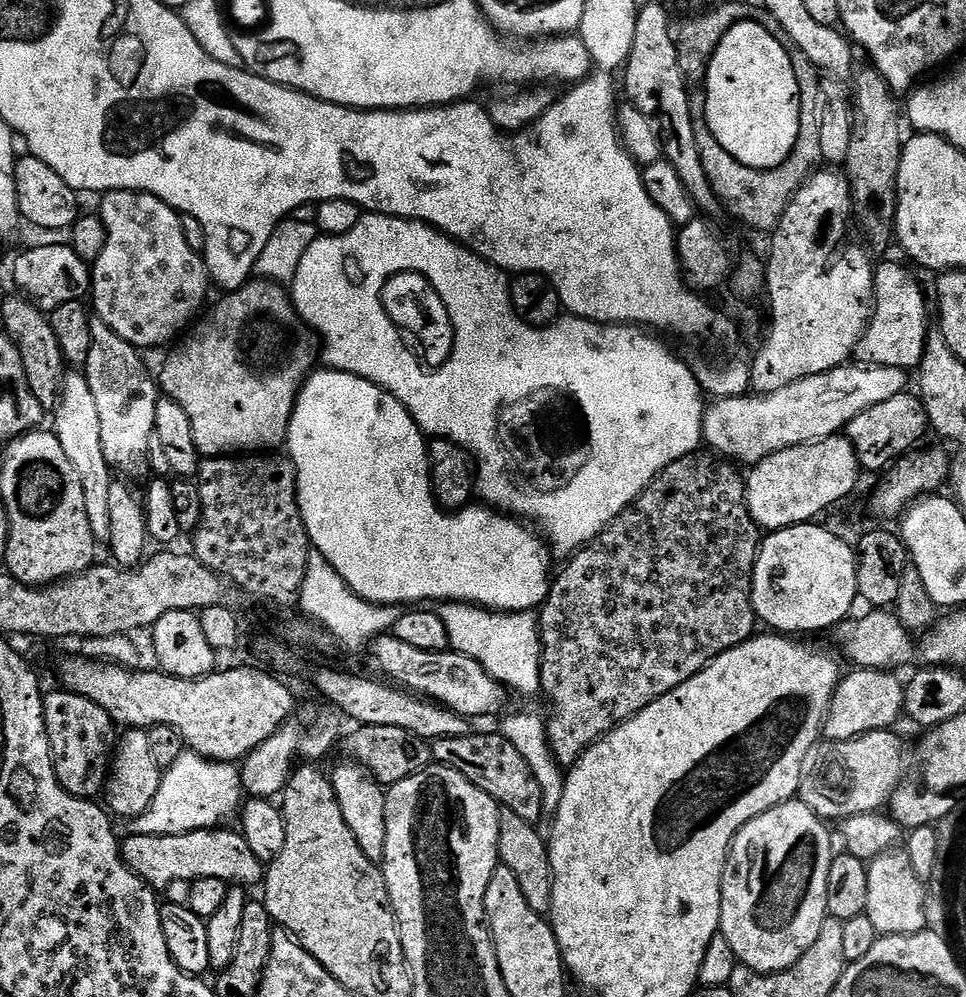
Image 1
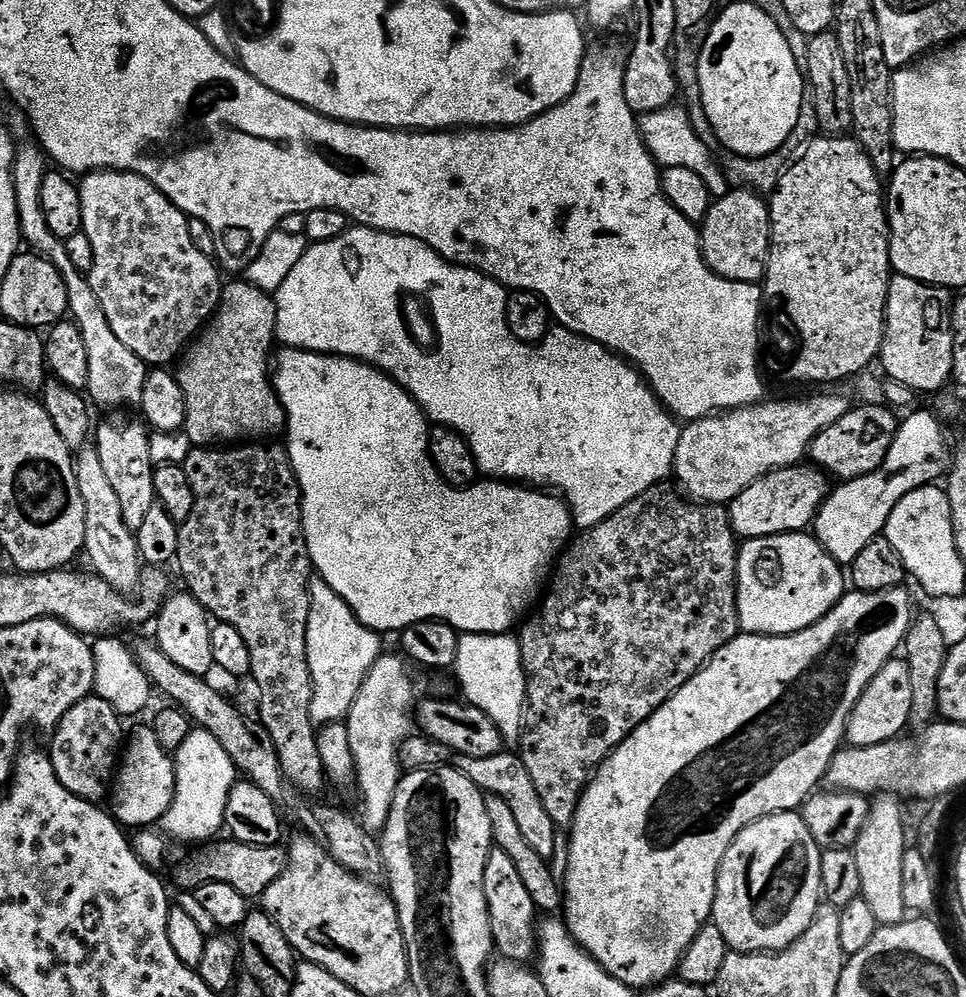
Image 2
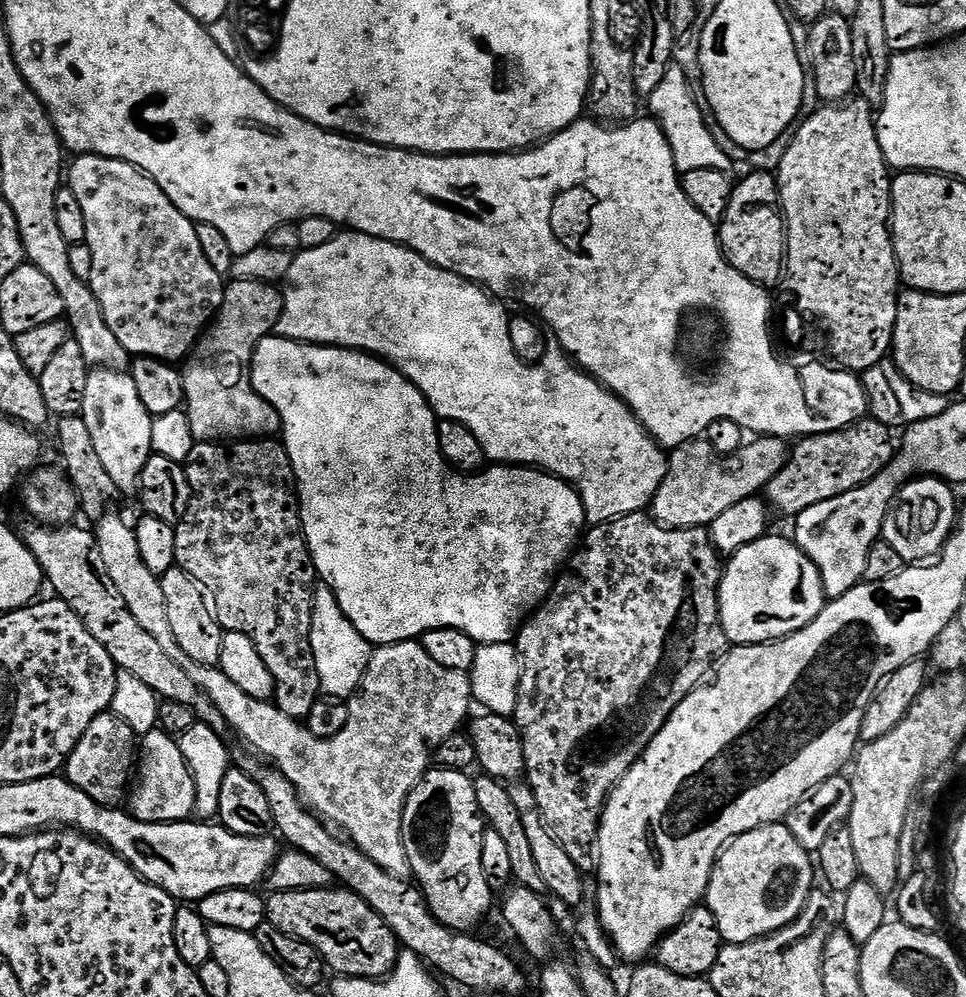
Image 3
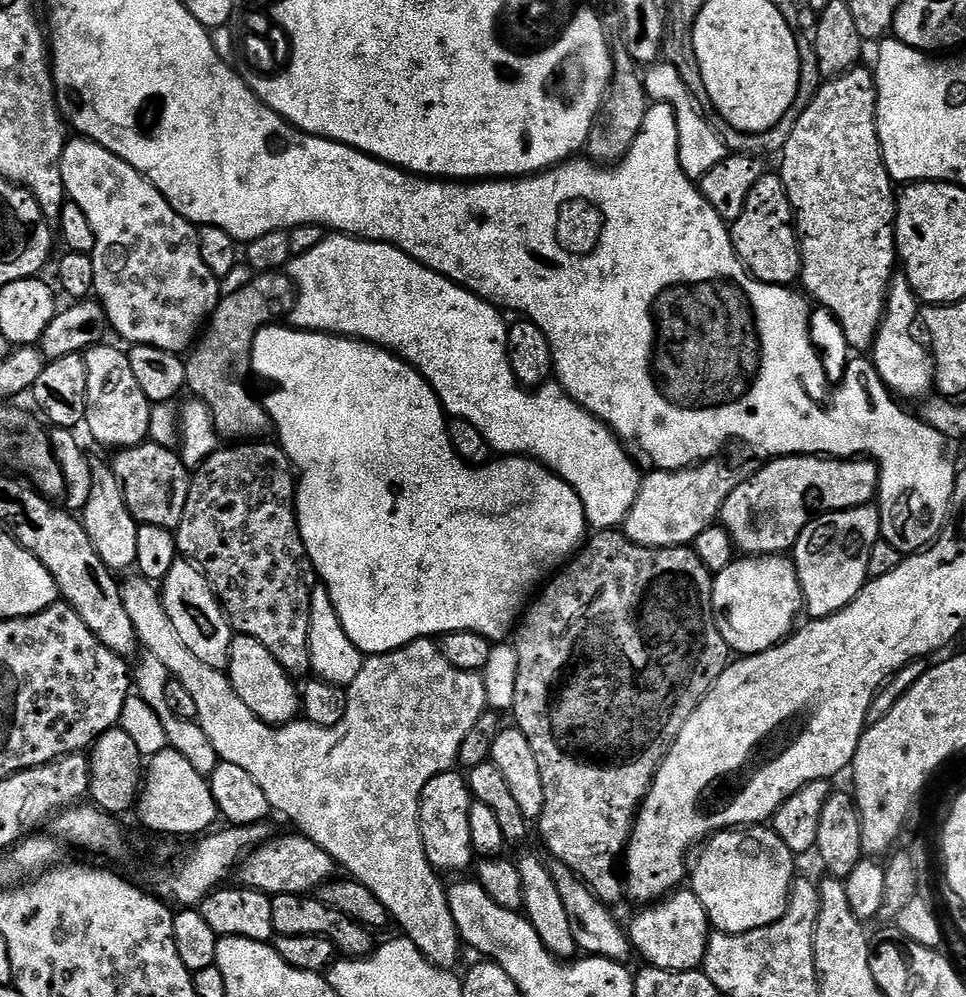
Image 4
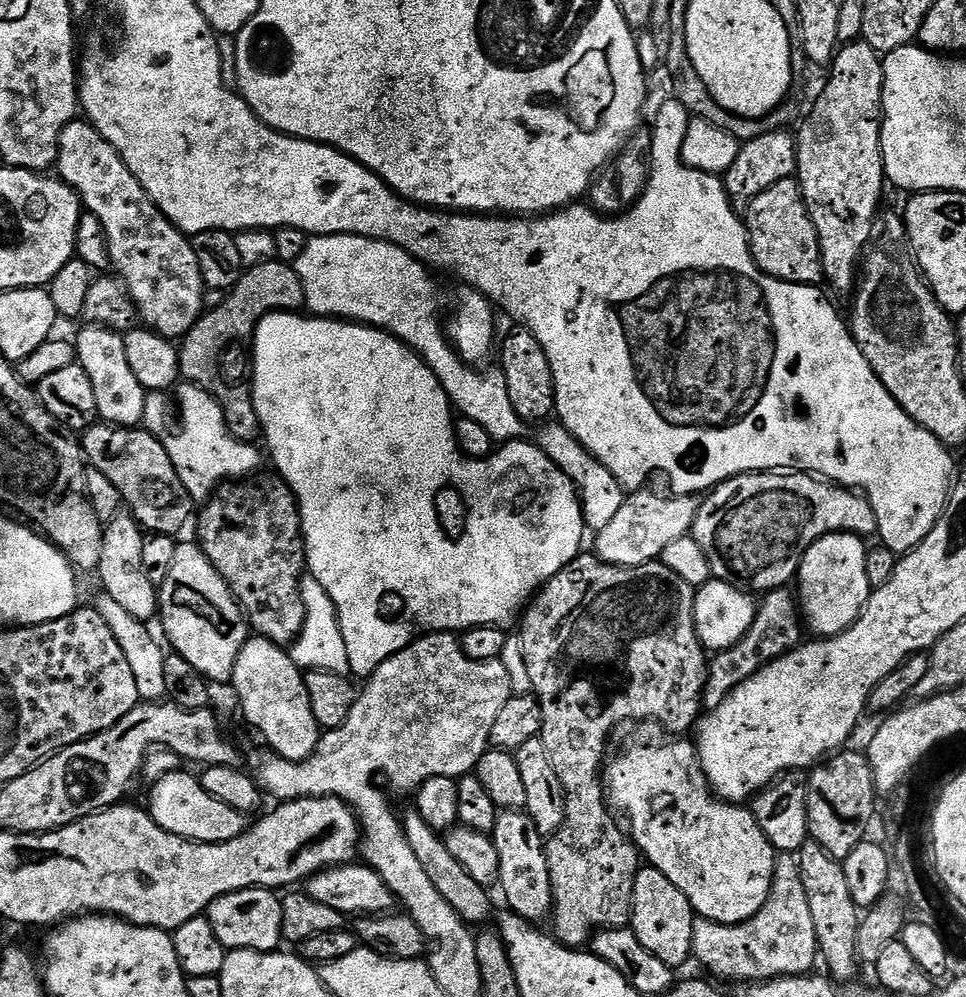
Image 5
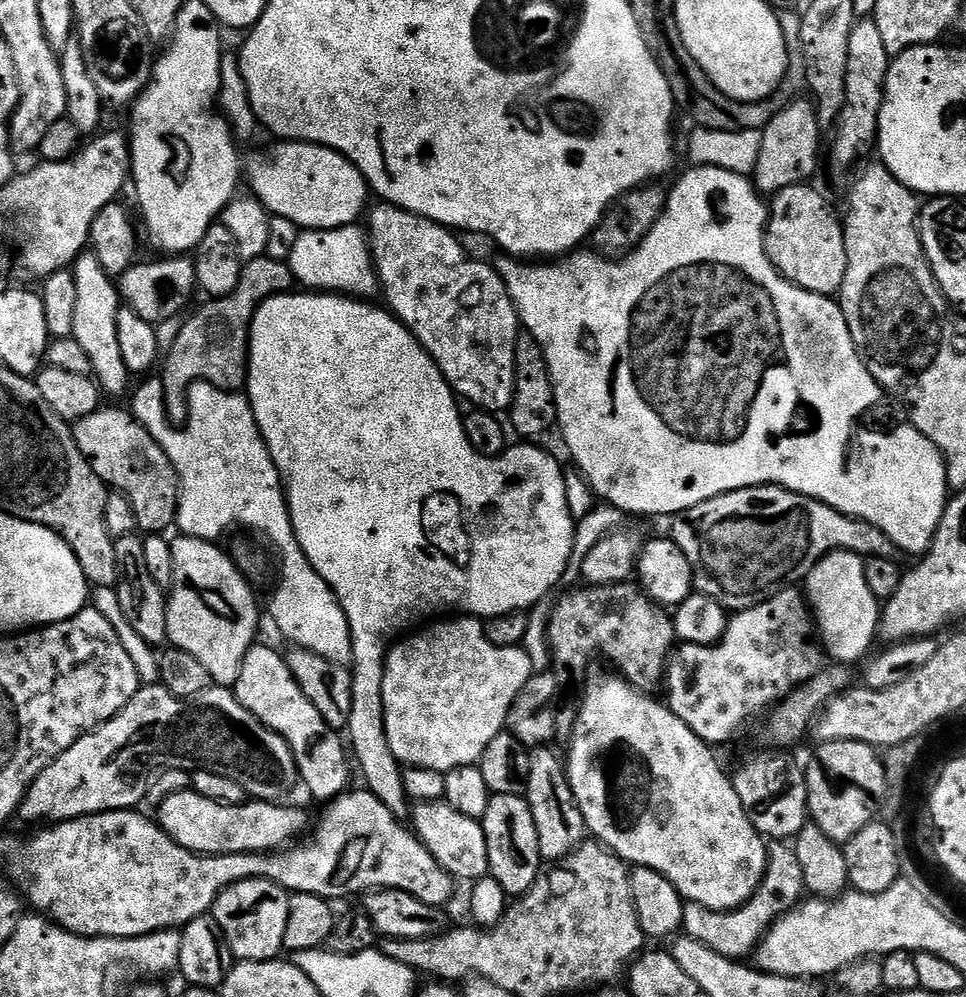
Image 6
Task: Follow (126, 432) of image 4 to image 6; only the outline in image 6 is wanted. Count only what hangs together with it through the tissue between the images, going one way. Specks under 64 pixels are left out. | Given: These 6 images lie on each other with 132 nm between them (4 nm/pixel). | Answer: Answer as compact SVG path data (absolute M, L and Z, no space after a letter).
M90 250L76 257L70 271L78 282L78 302L74 309L71 337L78 342L78 346L82 346L82 350L86 350L92 376L100 385L101 393L105 397L120 396L124 391L127 393L130 373L126 362L122 362L122 350L118 346L118 310L122 307L122 301L117 281L102 270L101 263Z

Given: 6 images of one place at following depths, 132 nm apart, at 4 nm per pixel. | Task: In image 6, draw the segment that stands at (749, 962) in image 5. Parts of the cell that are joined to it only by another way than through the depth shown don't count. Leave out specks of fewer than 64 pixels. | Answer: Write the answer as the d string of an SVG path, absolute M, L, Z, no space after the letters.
M788 842L769 843L768 865L756 893L732 912L711 912L700 904L685 903L683 935L694 938L694 942L702 942L702 946L710 946L710 950L726 958L743 961L755 953L769 928L801 903L805 892L802 865L798 862L795 847Z

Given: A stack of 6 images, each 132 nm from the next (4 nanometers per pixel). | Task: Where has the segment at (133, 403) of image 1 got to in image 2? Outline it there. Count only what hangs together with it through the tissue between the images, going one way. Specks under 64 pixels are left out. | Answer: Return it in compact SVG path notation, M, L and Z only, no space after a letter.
M29 138L15 145L12 157L12 181L18 198L18 218L20 219L20 234L25 245L28 244L33 253L47 256L62 274L66 282L68 295L68 311L71 319L82 330L82 339L86 342L86 350L90 350L90 382L86 392L93 405L101 404L112 410L128 410L131 406L139 406L142 402L142 386L146 386L146 378L150 371L134 350L123 344L114 330L110 330L110 322L106 322L106 314L102 314L102 302L98 302L98 294L90 286L87 275L70 262L70 254L66 254L64 241L57 238L54 230L50 230L46 222L46 214L42 214L42 178L50 170L50 161L43 148L35 139Z

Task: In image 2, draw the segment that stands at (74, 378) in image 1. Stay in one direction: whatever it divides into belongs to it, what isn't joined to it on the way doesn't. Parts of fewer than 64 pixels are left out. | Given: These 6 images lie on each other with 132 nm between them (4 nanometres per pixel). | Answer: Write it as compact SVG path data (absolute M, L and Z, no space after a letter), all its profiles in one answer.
M85 446L75 453L74 463L76 466L76 477L78 478L78 490L82 490L82 502L86 502L86 542L84 552L92 563L91 571L100 576L108 584L114 586L119 592L132 594L139 589L142 561L140 551L136 545L136 534L131 532L122 518L122 506L118 503L116 491L110 486L110 481L102 467L102 461L98 459L95 447Z

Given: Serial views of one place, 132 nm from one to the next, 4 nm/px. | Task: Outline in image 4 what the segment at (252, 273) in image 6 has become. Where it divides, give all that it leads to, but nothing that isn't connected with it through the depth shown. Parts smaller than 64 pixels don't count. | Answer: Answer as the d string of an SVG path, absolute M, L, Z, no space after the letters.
M272 271L272 272L261 272L259 274L253 275L251 282L242 287L240 290L230 294L229 296L223 297L221 299L220 305L213 310L210 319L207 321L206 327L203 329L202 335L199 337L198 343L195 345L194 351L187 357L186 360L186 388L187 391L191 393L195 399L200 400L208 409L212 415L212 424L216 427L217 437L226 439L228 442L260 442L265 439L264 436L267 432L271 433L273 431L274 425L271 418L268 417L268 412L264 409L263 403L259 399L256 400L252 397L252 392L248 389L248 376L253 375L252 371L252 347L254 346L254 338L260 333L264 328L275 325L277 322L283 318L291 317L294 306L296 305L296 285L292 282L292 277L285 274L283 271Z

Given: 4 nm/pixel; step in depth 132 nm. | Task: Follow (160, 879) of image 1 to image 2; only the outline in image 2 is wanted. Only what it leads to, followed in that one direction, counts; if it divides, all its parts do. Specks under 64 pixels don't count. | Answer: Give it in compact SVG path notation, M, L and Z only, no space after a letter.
M224 838L190 852L192 853L176 868L177 889L195 890L210 882L226 882L226 886L234 886L234 890L238 890L238 894L242 894L250 902L255 901L255 896L256 899L263 897L270 882L274 882L274 878L278 878L288 865L287 851L280 844L250 846L231 838Z

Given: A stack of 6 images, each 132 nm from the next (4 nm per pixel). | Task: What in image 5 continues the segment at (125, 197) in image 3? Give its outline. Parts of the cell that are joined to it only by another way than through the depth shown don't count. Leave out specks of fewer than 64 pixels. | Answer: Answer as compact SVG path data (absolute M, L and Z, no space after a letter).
M77 118L70 121L62 130L58 158L54 165L59 179L69 184L79 196L81 205L102 222L108 239L108 253L112 259L110 268L118 277L121 284L128 292L128 297L134 302L136 315L147 327L165 336L167 340L179 341L193 328L204 315L203 294L205 292L202 270L198 270L198 257L192 249L192 242L180 229L175 228L162 214L162 210L146 194L142 182L134 178L130 166L98 134L98 130L88 123L87 119Z

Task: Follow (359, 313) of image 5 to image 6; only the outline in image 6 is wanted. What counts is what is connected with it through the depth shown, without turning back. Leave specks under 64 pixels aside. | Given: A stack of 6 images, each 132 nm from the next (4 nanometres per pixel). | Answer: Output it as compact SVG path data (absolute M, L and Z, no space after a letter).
M347 224L344 228L301 231L294 254L286 261L297 285L321 294L343 294L353 298L377 295L376 269L372 266L372 246L363 227Z

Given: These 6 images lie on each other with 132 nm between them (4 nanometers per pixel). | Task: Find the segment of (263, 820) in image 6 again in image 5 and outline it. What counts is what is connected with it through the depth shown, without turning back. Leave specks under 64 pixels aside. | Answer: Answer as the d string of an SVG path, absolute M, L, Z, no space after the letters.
M181 770L166 774L156 784L151 785L146 803L146 811L152 821L162 830L180 836L184 840L197 840L199 844L217 844L230 842L230 838L238 838L248 829L249 817L245 813L226 806L226 802L218 802L204 789L203 783Z

